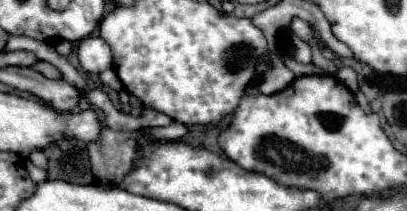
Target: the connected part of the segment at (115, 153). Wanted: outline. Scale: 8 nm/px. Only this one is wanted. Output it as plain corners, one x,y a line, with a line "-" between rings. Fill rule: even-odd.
103,128
97,140
87,142
93,176
99,182
119,184
135,160
135,148
137,132
115,132
111,128

